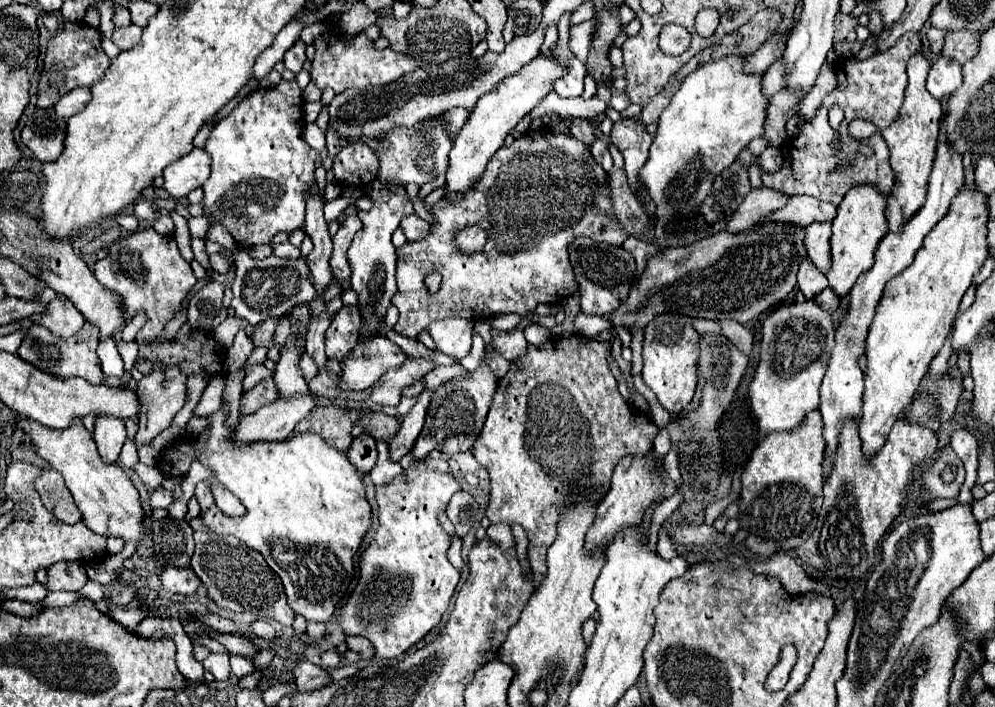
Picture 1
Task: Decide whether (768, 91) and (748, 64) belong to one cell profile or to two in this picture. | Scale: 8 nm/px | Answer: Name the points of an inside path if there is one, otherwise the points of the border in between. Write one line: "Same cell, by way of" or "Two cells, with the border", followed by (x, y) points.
Two cells, with the border (762, 76), (763, 73), (765, 73), (765, 71), (767, 71), (767, 69), (777, 59), (782, 58)

